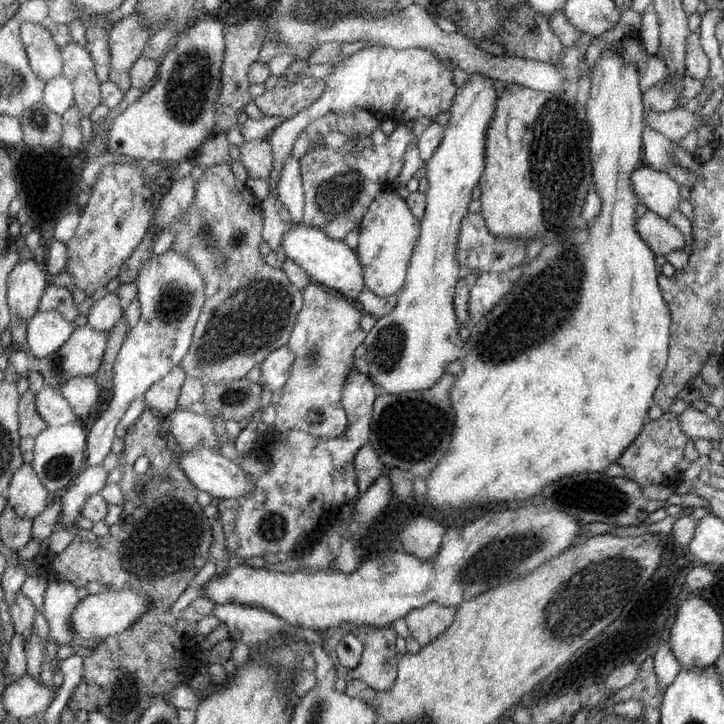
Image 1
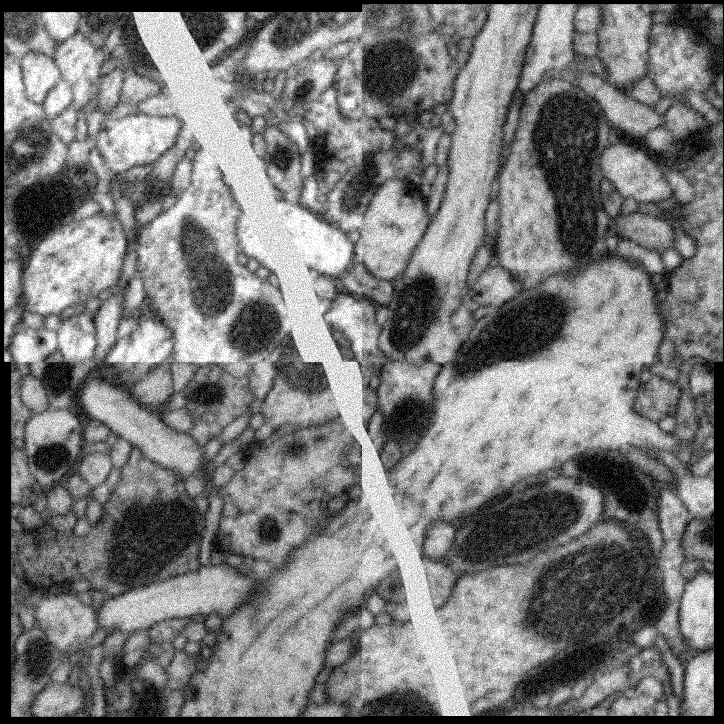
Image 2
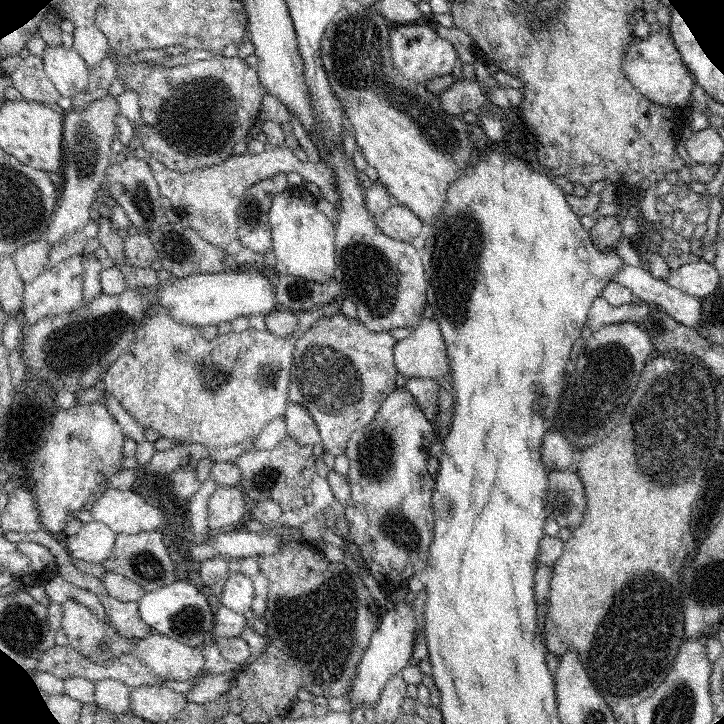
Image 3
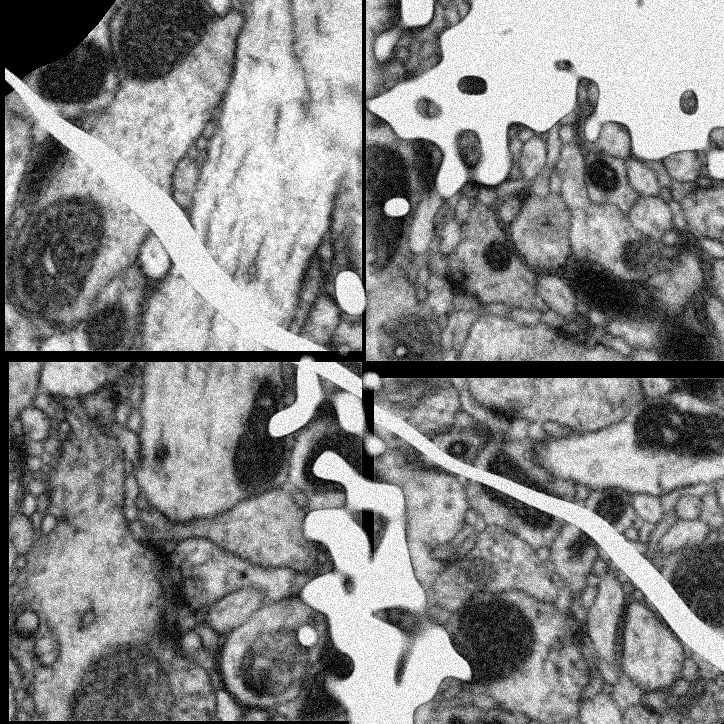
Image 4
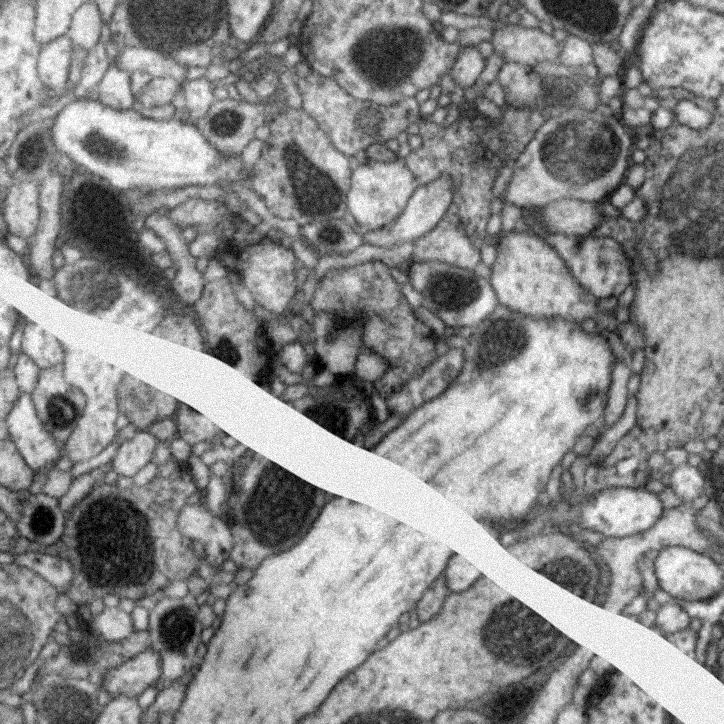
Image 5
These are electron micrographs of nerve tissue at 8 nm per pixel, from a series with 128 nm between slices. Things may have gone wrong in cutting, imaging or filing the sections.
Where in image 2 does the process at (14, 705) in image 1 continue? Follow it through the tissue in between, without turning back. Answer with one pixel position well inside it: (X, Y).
(60, 701)

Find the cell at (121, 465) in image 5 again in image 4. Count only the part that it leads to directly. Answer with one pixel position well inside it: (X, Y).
(531, 160)

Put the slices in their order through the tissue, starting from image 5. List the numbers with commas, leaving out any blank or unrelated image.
5, 4, 3, 2, 1

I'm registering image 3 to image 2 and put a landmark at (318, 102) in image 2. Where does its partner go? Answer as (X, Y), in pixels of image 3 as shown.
(158, 186)

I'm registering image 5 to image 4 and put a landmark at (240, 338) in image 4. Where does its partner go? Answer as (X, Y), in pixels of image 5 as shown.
(452, 430)

